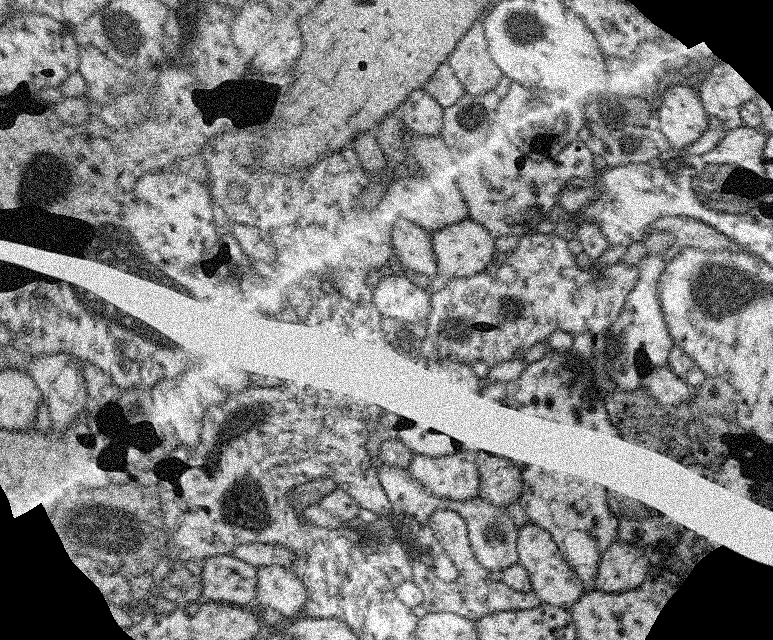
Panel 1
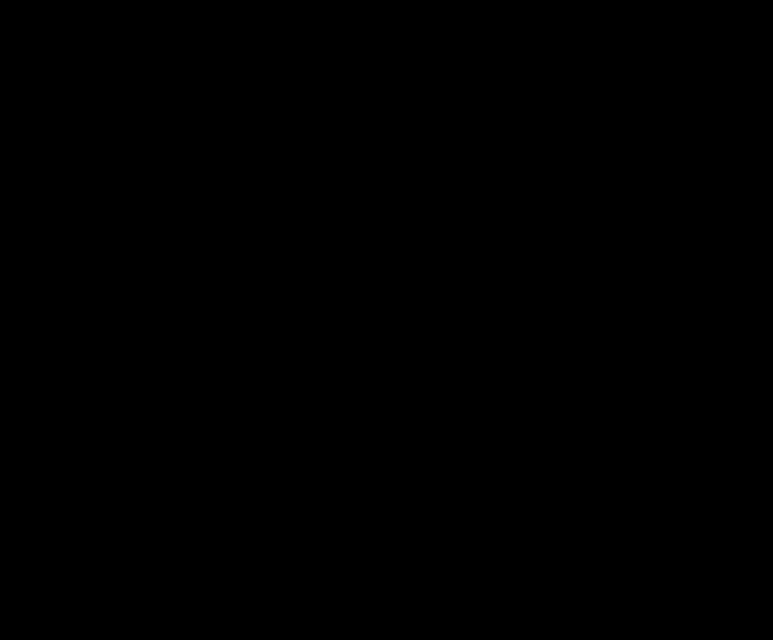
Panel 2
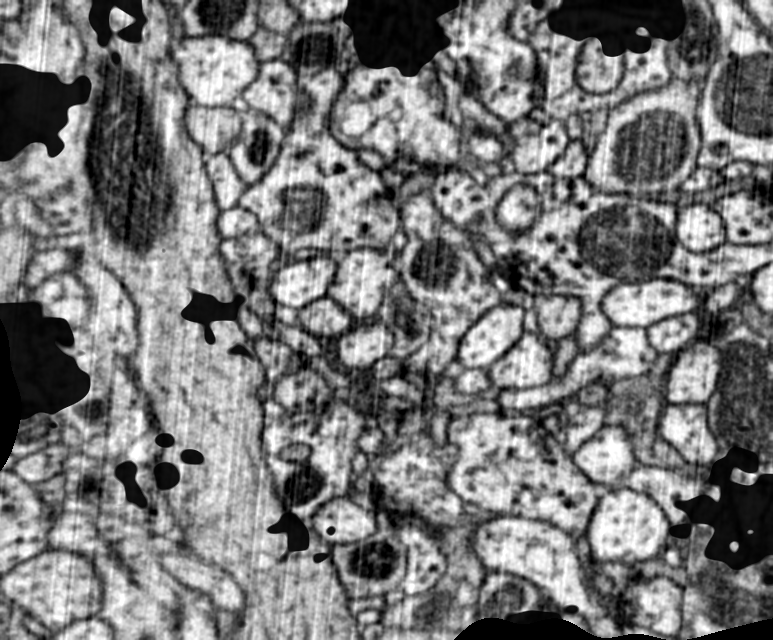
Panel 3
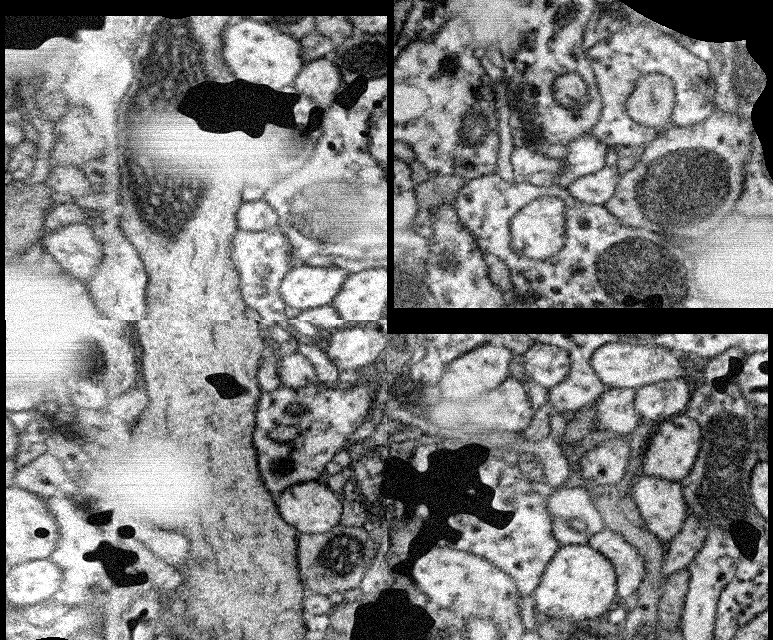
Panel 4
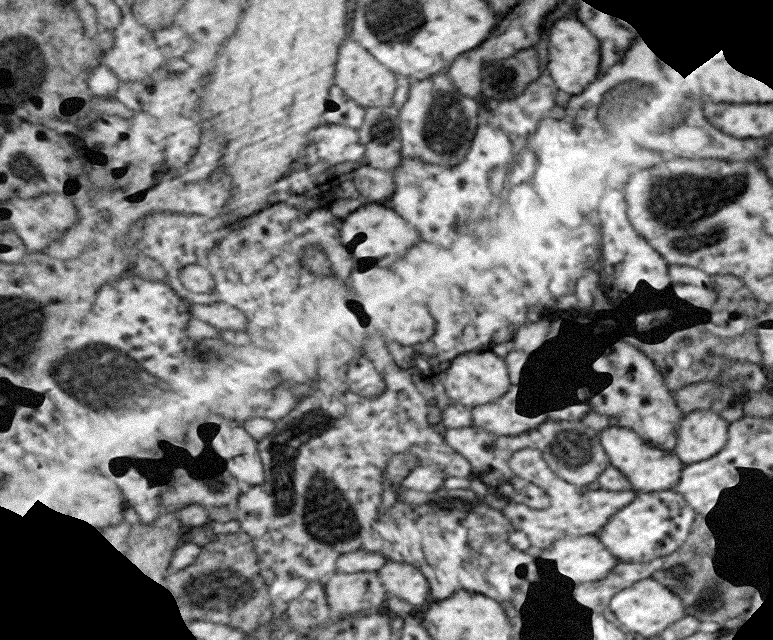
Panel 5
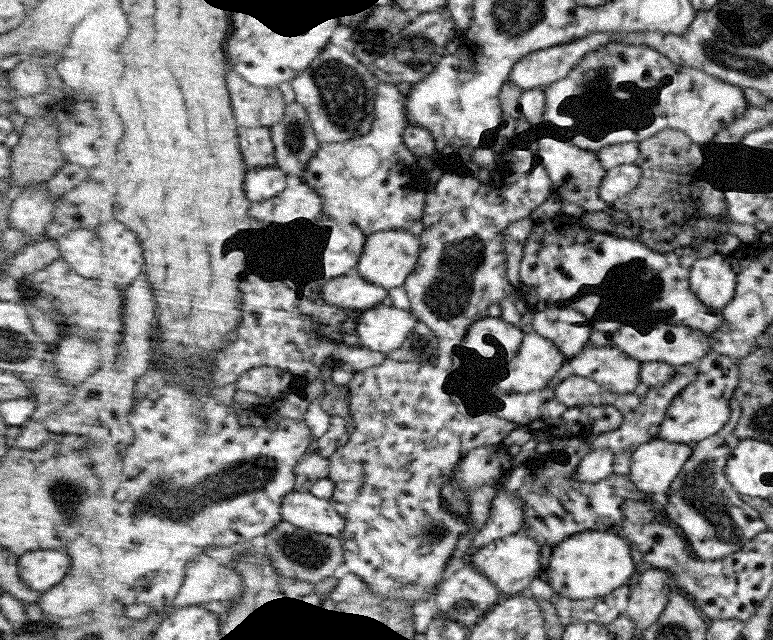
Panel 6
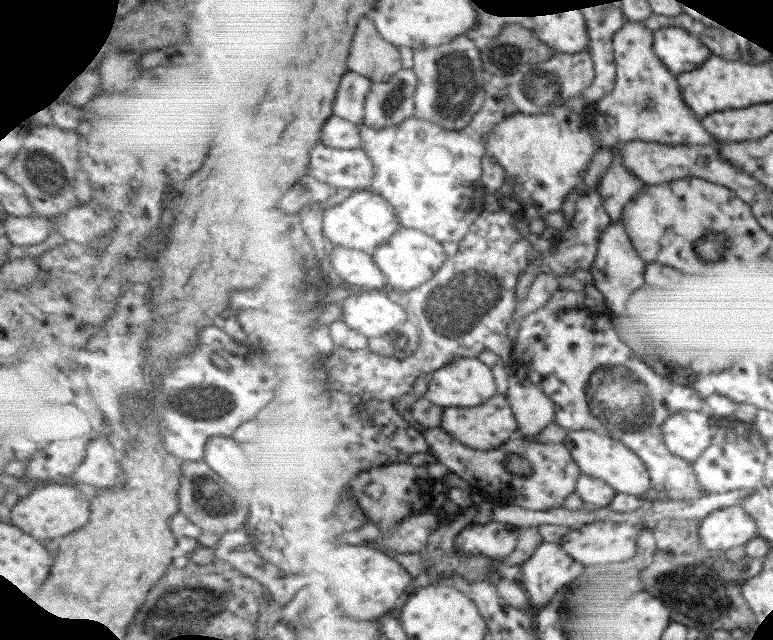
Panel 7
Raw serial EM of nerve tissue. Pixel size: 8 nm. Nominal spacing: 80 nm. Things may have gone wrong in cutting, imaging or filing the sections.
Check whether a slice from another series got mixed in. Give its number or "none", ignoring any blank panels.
none

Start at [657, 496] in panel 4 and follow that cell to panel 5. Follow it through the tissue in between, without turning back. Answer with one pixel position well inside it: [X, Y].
[576, 561]

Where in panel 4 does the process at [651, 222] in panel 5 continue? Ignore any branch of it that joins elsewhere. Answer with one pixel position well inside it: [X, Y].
[638, 50]

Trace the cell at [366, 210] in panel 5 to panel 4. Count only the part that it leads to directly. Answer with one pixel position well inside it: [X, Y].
[306, 287]

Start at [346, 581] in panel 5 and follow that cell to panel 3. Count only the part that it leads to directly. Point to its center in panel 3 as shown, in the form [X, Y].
[505, 600]

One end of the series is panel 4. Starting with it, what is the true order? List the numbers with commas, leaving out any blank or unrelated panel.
4, 3, 7, 6, 1, 5

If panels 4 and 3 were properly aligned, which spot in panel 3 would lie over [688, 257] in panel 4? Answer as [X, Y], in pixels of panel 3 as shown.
[667, 216]

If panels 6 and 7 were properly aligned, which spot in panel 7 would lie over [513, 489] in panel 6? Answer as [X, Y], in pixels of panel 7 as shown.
[414, 518]

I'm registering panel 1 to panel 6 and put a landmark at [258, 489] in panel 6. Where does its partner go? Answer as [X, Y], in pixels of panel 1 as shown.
[159, 354]

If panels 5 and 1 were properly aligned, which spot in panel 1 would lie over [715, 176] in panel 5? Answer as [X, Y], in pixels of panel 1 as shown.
[758, 273]

